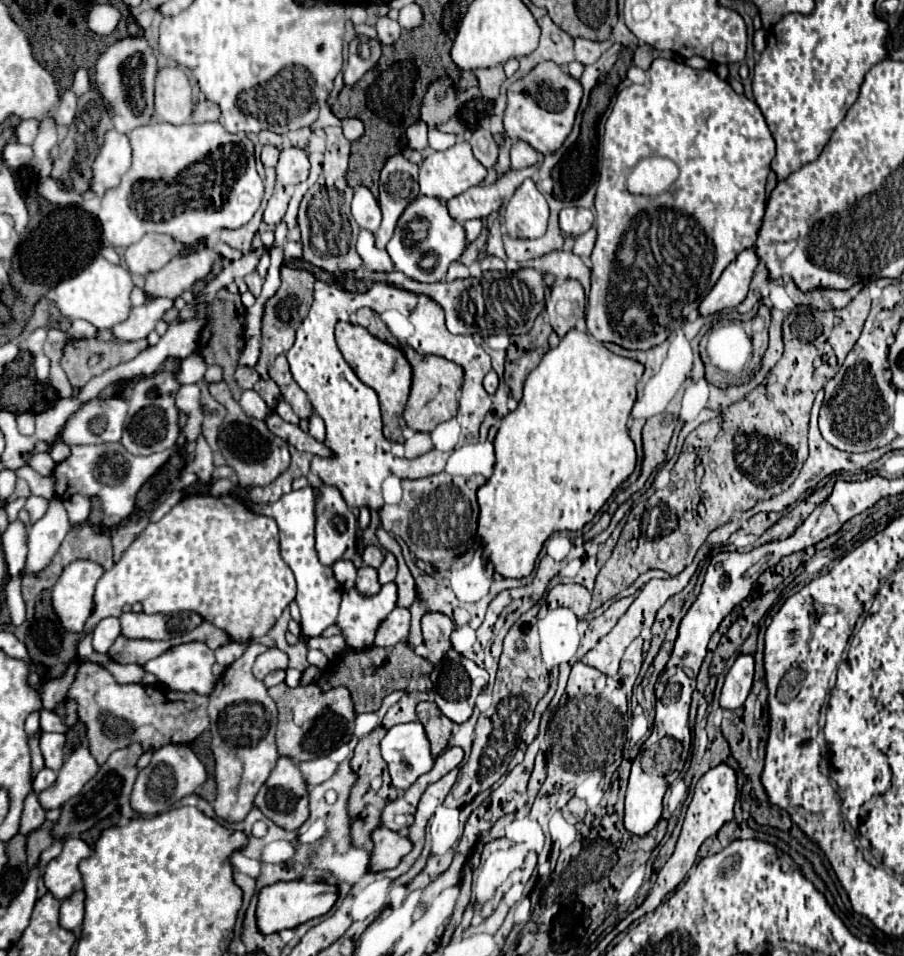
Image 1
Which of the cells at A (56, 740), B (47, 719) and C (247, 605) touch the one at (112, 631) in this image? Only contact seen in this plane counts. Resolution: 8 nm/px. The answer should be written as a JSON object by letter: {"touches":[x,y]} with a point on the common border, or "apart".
{"A":"apart","B":"apart","C":{"touches":[102,619]}}

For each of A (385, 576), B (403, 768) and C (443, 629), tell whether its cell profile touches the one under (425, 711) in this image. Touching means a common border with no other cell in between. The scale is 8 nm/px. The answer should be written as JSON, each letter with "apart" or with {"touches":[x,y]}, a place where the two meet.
{"A":"apart","B":{"touches":[427,737]},"C":"apart"}

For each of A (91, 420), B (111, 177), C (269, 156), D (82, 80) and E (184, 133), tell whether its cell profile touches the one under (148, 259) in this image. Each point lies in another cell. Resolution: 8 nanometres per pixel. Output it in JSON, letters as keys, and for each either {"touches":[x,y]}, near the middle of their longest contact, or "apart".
{"A":"apart","B":"apart","C":"apart","D":"apart","E":{"touches":[159,233]}}

